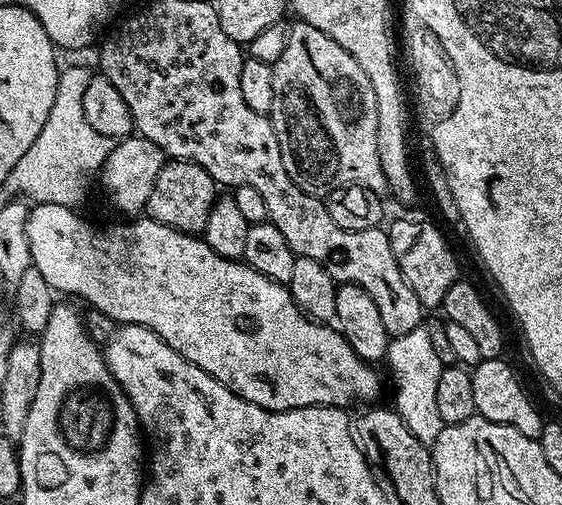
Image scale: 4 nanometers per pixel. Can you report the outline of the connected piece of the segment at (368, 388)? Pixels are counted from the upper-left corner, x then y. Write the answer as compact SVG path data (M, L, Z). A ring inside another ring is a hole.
M32 204L28 209L26 238L30 241L32 267L38 270L38 274L42 274L42 278L46 278L46 282L50 282L53 293L65 292L68 296L77 296L78 299L85 300L90 307L97 308L102 315L116 320L117 325L137 324L143 328L149 328L178 354L182 354L182 358L186 358L194 366L206 370L206 374L210 374L218 382L222 382L222 386L226 386L235 396L240 396L246 402L257 404L271 412L289 412L295 408L343 408L348 410L351 409L351 404L368 406L379 401L376 399L380 396L380 376L372 369L375 367L369 361L360 358L348 345L344 335L335 327L310 319L294 302L294 298L288 293L285 285L258 274L258 270L254 270L240 260L222 258L222 254L215 252L199 235L179 232L170 226L147 218L132 218L124 222L128 224L108 224L105 228L99 228L98 225L83 220L79 216L80 214L75 208L50 206L49 204Z

